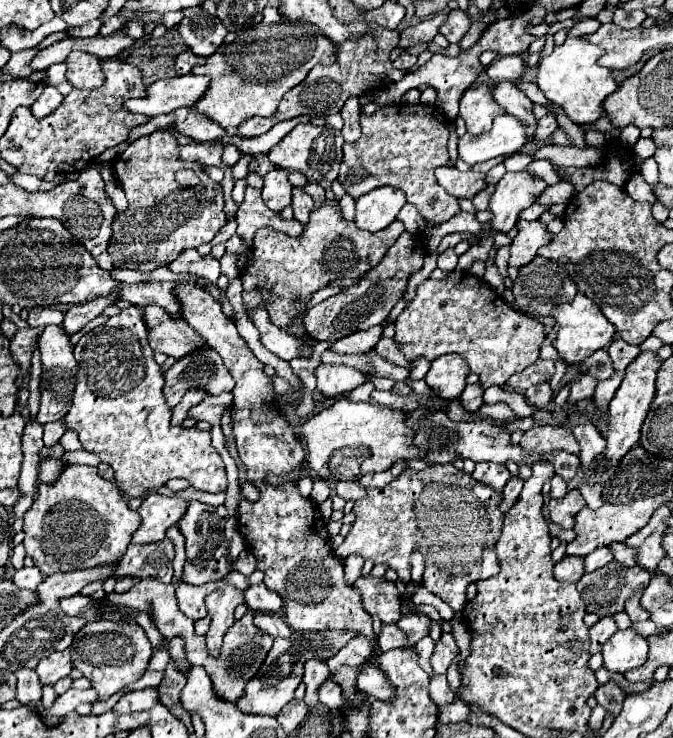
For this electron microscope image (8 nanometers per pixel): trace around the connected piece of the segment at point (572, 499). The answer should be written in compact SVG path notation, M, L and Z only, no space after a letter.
M577 489L569 491L563 499L551 499L547 503L549 509L549 519L557 525L561 525L563 529L573 529L575 525L575 515L581 511L581 507L585 505L585 499L581 497L581 493Z

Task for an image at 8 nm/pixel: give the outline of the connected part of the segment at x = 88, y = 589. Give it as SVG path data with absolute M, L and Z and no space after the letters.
M95 581L95 583L87 583L81 591L79 591L81 595L89 595L89 597L93 597L95 601L99 601L99 599L105 599L105 591L103 591L103 581Z

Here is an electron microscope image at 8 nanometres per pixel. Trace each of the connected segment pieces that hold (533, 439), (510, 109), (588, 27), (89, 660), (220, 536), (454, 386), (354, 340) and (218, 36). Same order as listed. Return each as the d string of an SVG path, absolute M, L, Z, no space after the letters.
M541 425L523 433L521 447L525 451L545 453L545 451L567 451L571 455L579 455L579 443L567 427L551 427Z
M505 81L505 83L497 83L497 85L493 87L493 99L495 99L501 107L505 107L505 111L507 111L509 115L515 115L517 119L523 119L523 123L527 123L527 125L531 127L531 135L527 137L527 139L531 141L533 135L535 135L537 119L535 119L535 115L533 115L533 111L531 111L531 101L529 101L529 97L527 97L523 91L519 91L515 83Z
M587 19L587 21L579 21L573 25L573 29L568 32L568 36L591 35L599 29L599 21L597 19Z
M95 621L85 625L71 643L73 665L83 671L83 675L93 683L99 699L105 701L125 685L139 681L153 653L149 640L138 624L116 623L115 621Z
M199 501L189 503L187 513L177 523L183 537L185 537L185 551L187 551L183 575L179 581L191 583L191 585L203 585L209 581L219 581L231 571L229 569L229 543L223 533L227 519L229 519L229 513L223 505L213 507L213 505L205 505Z
M449 353L443 357L437 357L431 363L431 369L425 377L425 383L433 389L435 395L441 395L443 399L455 399L465 389L465 379L469 375L467 361L463 361L461 355Z
M385 319L381 325L375 325L373 329L359 331L355 335L343 337L339 343L333 343L333 351L337 351L337 353L367 353L367 351L371 351L377 345L377 341L383 335L385 325L389 325L389 323L391 321Z
M191 7L183 11L183 21L177 25L179 35L189 49L199 57L211 57L223 43L227 29L219 19L213 19L203 7Z

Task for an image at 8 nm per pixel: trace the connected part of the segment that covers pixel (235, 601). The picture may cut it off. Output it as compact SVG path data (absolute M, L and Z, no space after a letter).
M223 585L207 595L207 611L211 615L211 627L207 631L207 649L211 655L219 655L225 631L235 623L235 609L243 603L243 591L233 585Z

